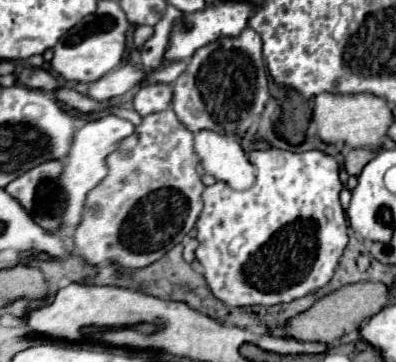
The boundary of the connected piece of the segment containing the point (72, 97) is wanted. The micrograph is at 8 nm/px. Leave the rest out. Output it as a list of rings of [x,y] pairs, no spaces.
[[[59,89],[57,91],[57,99],[63,101],[67,107],[77,109],[79,113],[91,113],[91,111],[101,109],[101,101],[85,97],[85,95],[81,95],[81,93],[73,91],[73,89]]]

